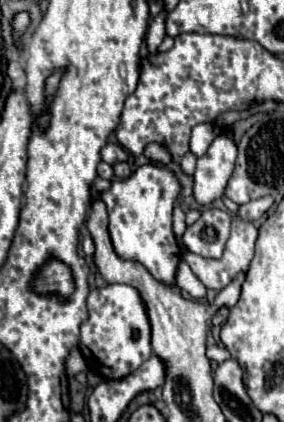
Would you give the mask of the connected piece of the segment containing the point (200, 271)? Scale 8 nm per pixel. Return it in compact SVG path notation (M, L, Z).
M235 217L231 223L231 237L221 259L205 259L193 253L185 253L183 259L207 289L221 291L237 277L237 273L245 273L249 269L249 263L255 255L255 241L255 225Z

